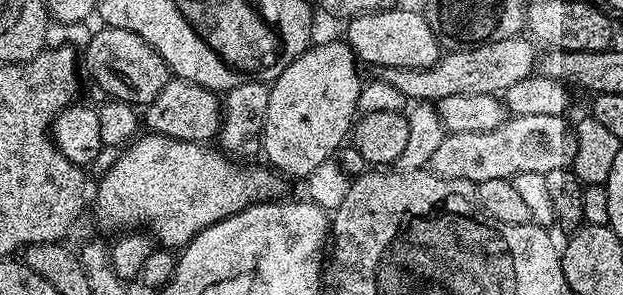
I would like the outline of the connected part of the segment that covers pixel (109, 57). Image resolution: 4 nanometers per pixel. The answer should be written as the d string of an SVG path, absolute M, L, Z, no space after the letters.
M101 27L101 30L90 39L83 49L83 65L89 68L89 73L93 76L93 81L112 100L125 101L134 107L147 107L163 91L163 87L171 79L169 65L159 54L151 48L148 43L139 35L135 35L126 29L111 29Z

